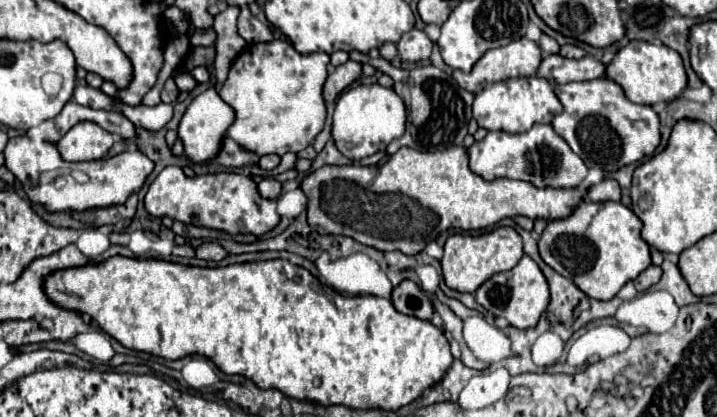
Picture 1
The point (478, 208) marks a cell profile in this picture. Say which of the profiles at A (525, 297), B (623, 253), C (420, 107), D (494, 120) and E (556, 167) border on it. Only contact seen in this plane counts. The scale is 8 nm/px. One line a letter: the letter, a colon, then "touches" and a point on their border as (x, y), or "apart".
A: apart
B: touches (569, 214)
C: touches (425, 150)
D: apart
E: touches (513, 179)

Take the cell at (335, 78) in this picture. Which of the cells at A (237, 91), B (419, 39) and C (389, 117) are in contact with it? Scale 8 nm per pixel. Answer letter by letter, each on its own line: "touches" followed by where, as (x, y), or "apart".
A: touches (323, 86)
B: apart
C: touches (344, 90)

